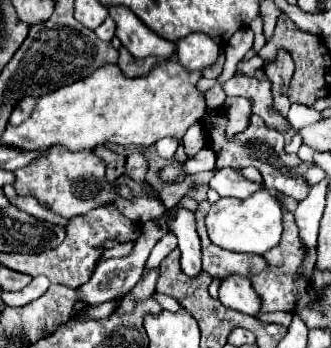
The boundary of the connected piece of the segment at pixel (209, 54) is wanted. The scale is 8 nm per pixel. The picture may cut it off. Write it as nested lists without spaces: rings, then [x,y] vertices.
[[[191,33],[175,43],[175,57],[177,61],[191,71],[203,71],[205,67],[213,65],[217,59],[219,47],[205,37],[205,33]]]

